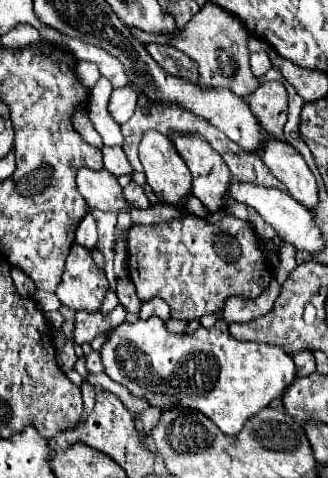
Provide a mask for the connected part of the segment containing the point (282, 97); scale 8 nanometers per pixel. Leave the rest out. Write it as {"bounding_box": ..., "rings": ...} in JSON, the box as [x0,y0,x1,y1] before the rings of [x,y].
{"bounding_box":[250,80,288,138],"rings":[[[270,80],[260,84],[250,96],[250,110],[260,126],[274,138],[282,138],[282,128],[288,114],[288,92],[282,82]]]}

